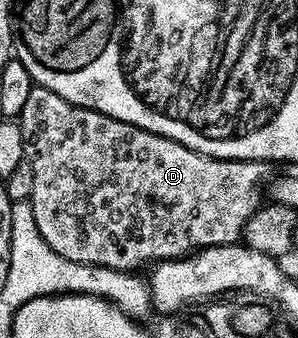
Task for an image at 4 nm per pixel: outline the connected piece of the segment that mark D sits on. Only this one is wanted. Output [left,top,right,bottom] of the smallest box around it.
[18,87,274,272]

